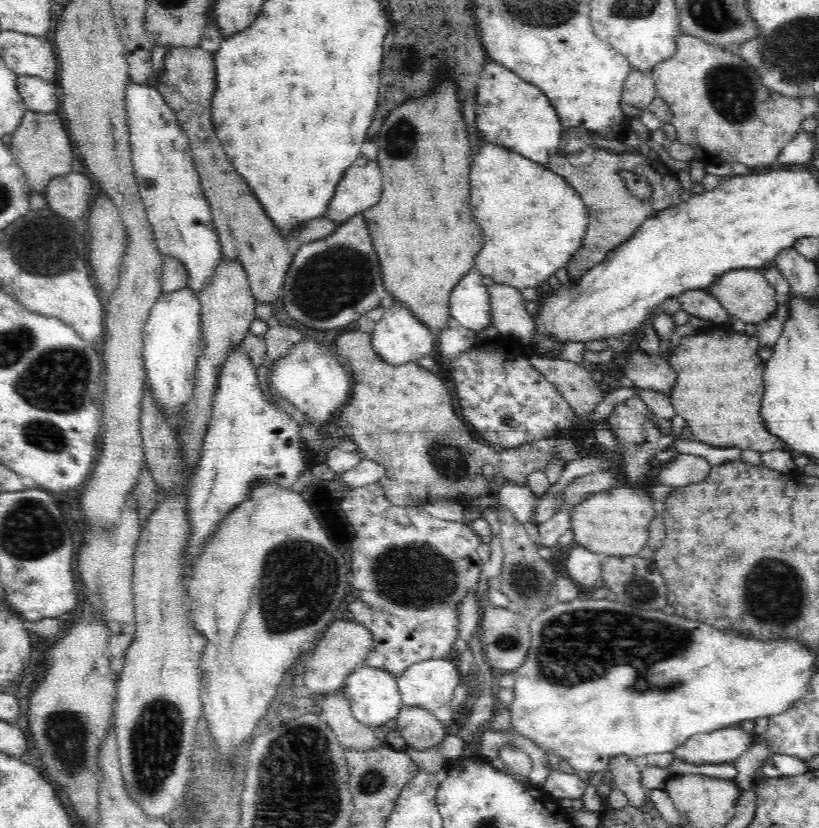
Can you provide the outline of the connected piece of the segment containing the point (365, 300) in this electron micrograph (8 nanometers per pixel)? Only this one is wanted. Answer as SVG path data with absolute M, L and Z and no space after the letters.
M362 214L337 225L328 238L304 243L293 257L281 289L281 299L290 318L320 332L346 328L362 314L379 306L387 295Z

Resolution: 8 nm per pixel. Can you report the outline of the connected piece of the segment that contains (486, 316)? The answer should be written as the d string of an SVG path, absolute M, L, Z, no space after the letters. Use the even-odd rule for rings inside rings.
M478 270L472 272L464 274L452 288L449 313L453 323L478 333L492 325L492 315L488 287L482 283L483 276L478 276Z

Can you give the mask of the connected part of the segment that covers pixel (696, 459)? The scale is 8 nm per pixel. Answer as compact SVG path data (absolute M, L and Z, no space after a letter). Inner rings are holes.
M680 454L677 458L668 462L666 468L660 470L655 483L666 486L678 487L696 484L708 478L712 466L700 456L692 454Z

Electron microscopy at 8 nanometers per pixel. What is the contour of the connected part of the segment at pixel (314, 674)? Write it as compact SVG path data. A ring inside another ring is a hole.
M340 618L340 620L334 620L317 640L318 642L314 643L316 646L314 656L306 660L310 664L306 668L304 683L309 692L320 696L340 692L348 676L365 665L364 660L372 650L372 632L356 620Z

